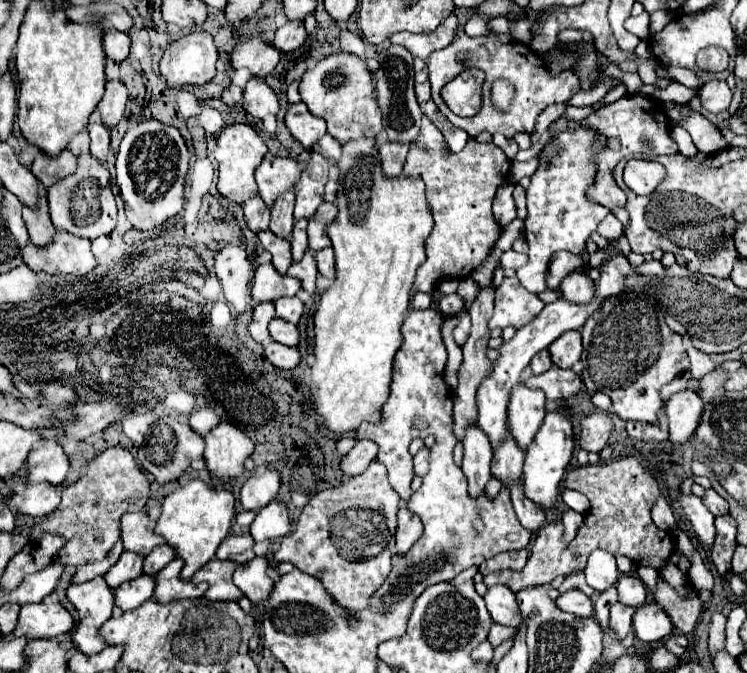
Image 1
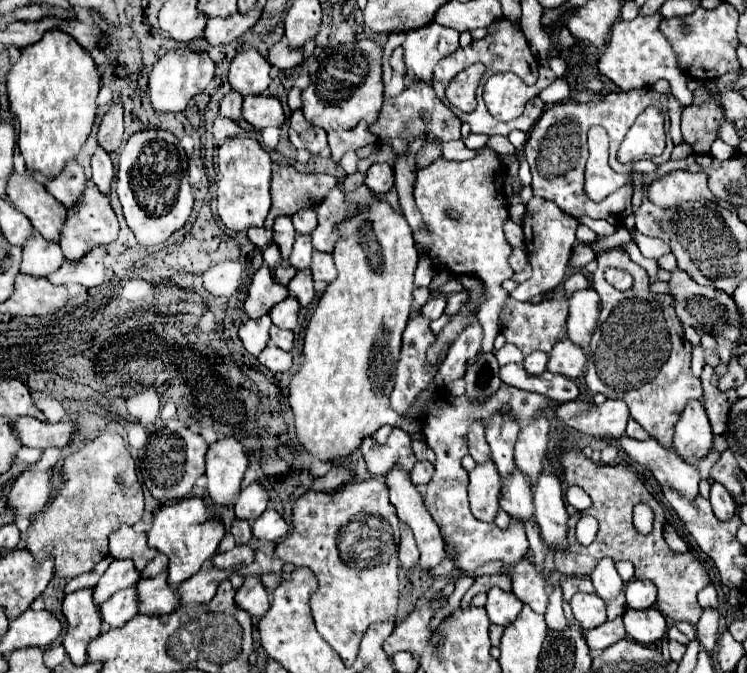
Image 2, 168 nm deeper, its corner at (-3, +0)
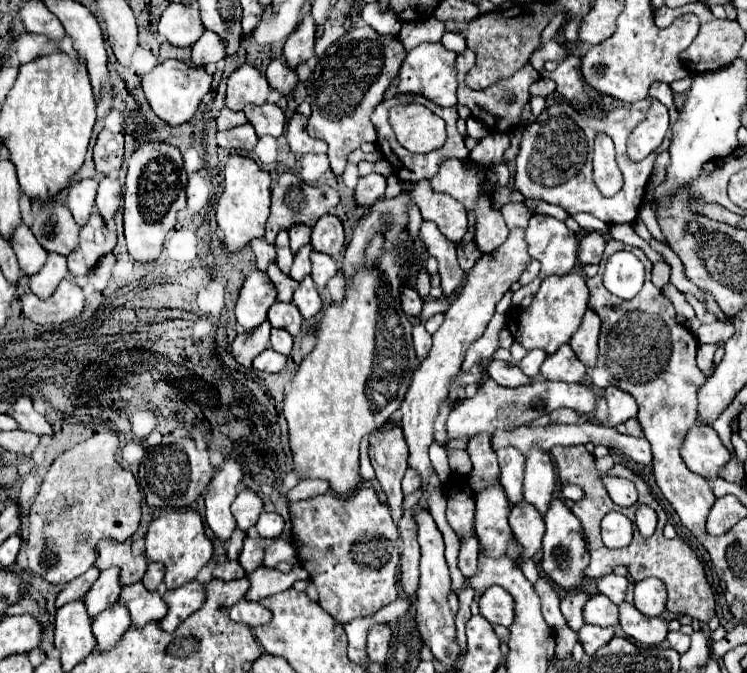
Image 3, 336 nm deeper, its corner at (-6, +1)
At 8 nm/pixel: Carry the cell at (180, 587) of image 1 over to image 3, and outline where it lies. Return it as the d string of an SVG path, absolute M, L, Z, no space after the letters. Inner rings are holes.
M141 581L127 585L121 591L119 601L127 605L127 609L131 613L131 623L135 627L143 627L149 621L161 621L169 611L169 607L165 605L159 591L145 589L145 585Z

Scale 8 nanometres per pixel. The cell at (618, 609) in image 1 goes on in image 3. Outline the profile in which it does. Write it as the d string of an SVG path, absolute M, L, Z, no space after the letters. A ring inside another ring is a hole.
M583 625L577 635L579 641L583 645L583 651L587 655L593 655L597 649L601 649L601 645L609 643L609 637L615 637L615 627L593 627L593 625Z

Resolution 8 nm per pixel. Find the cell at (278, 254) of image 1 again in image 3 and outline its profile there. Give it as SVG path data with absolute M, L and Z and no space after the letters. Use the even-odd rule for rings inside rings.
M273 261L271 265L269 265L269 269L267 269L267 275L269 275L269 279L273 281L273 285L275 285L275 289L277 289L277 299L279 301L291 301L291 297L293 297L293 291L297 289L297 281L293 281L291 279L291 275L285 275L285 273L281 273L281 269L277 269L277 263Z

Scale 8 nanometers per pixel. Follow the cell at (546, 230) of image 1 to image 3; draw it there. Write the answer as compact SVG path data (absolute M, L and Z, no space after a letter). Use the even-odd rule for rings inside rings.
M539 213L531 215L529 227L527 227L527 233L525 233L525 241L527 241L527 245L529 245L529 255L535 257L535 259L541 263L541 271L539 271L539 275L537 275L529 285L525 285L525 287L521 287L519 291L513 293L513 297L511 297L513 305L521 305L523 297L535 295L537 289L539 289L539 285L541 285L541 281L543 281L545 277L557 275L557 273L569 273L569 271L575 267L575 263L577 263L577 251L575 251L577 245L579 245L579 243L577 243L577 237L575 237L573 231L567 229L567 225L565 225L563 221L559 221L559 219L555 219L555 217L539 215Z

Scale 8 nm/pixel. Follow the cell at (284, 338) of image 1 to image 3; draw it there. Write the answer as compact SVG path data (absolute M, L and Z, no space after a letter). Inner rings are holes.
M271 329L271 349L289 355L291 347L293 347L293 337L285 333L285 329Z

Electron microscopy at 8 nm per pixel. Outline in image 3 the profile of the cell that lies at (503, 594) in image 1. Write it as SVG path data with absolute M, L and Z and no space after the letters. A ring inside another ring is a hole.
M499 585L489 587L481 599L479 599L479 609L481 615L489 621L489 623L499 623L509 627L515 619L515 601L513 597Z

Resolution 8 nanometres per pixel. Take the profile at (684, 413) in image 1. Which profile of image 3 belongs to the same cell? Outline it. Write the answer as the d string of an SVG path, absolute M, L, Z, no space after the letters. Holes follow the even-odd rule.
M695 423L685 435L681 457L693 473L705 479L717 477L717 471L731 459L717 431L711 425L701 425L701 423Z

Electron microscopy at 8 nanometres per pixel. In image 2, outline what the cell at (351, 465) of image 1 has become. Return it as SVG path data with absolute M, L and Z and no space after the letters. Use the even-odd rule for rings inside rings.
M332 466L330 470L328 470L328 474L324 474L324 476L320 476L320 478L314 478L314 482L312 482L312 490L316 490L316 492L324 492L324 490L334 490L334 488L338 488L338 486L342 486L344 482L348 482L348 480L352 480L354 478L354 474L346 468L346 466Z

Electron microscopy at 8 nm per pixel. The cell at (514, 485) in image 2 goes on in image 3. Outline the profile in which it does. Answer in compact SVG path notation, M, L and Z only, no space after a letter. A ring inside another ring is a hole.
M523 499L517 505L511 505L509 525L515 541L523 547L523 555L533 557L539 551L545 533L545 523L541 513L537 513L537 509L533 509L533 505L529 505Z

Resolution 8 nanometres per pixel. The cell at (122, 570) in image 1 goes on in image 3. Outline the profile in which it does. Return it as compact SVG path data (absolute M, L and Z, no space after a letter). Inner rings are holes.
M111 567L111 569L101 571L99 579L93 583L89 593L85 595L87 613L91 617L95 617L97 613L101 613L109 605L113 605L117 601L117 597L121 595L121 589L123 589L123 585L119 581L119 569Z

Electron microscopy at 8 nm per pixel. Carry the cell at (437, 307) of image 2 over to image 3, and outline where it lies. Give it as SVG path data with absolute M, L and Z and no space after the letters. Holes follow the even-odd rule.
M405 287L401 293L401 305L409 317L417 317L423 309L423 299L417 295L417 291L413 287Z

